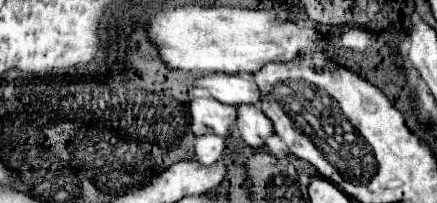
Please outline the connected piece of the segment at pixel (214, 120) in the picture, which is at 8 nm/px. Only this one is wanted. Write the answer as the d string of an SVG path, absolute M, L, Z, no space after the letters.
M197 97L189 101L189 113L191 113L191 129L195 135L229 135L229 125L235 123L235 107L223 105L217 99Z

